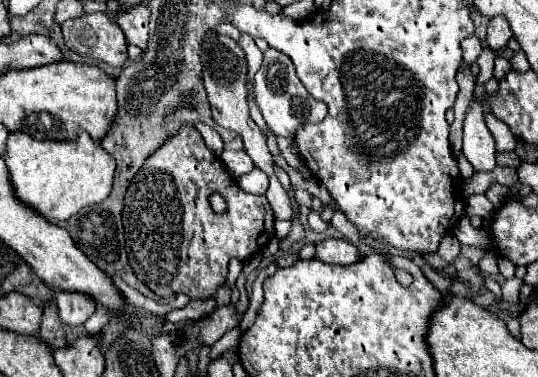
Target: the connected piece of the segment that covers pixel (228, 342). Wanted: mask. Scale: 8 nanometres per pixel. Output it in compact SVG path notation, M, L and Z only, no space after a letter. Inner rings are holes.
M238 326L229 330L221 339L214 343L210 352L211 361L220 356L224 351L236 347L239 343L241 334L241 329Z

